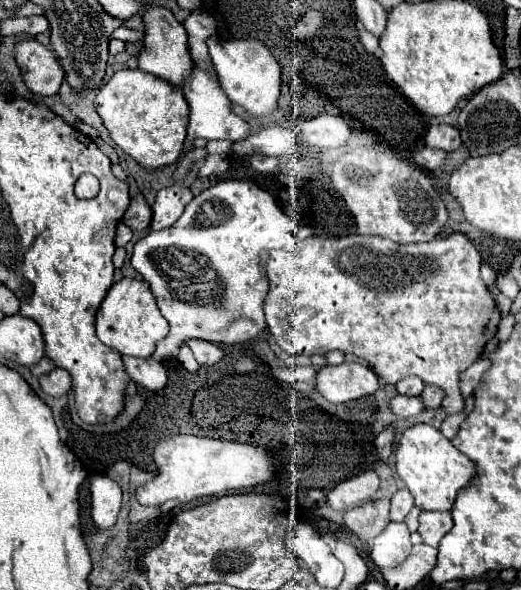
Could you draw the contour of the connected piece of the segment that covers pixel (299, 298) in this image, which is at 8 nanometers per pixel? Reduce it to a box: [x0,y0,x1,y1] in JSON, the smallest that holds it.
[264,234,500,414]

